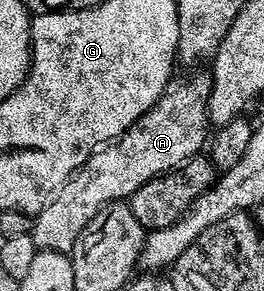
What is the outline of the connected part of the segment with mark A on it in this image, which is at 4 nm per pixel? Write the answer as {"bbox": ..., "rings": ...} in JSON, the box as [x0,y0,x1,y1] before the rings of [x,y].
{"bbox":[30,71,212,253],"rings":[[[204,71],[196,77],[184,76],[178,80],[165,88],[158,102],[154,102],[142,118],[135,120],[121,136],[96,149],[89,160],[68,177],[35,217],[30,235],[37,249],[71,253],[77,234],[103,204],[127,201],[134,190],[150,178],[162,176],[201,155],[200,147],[203,144],[205,147],[210,136],[208,100],[212,96],[212,77]]]}

